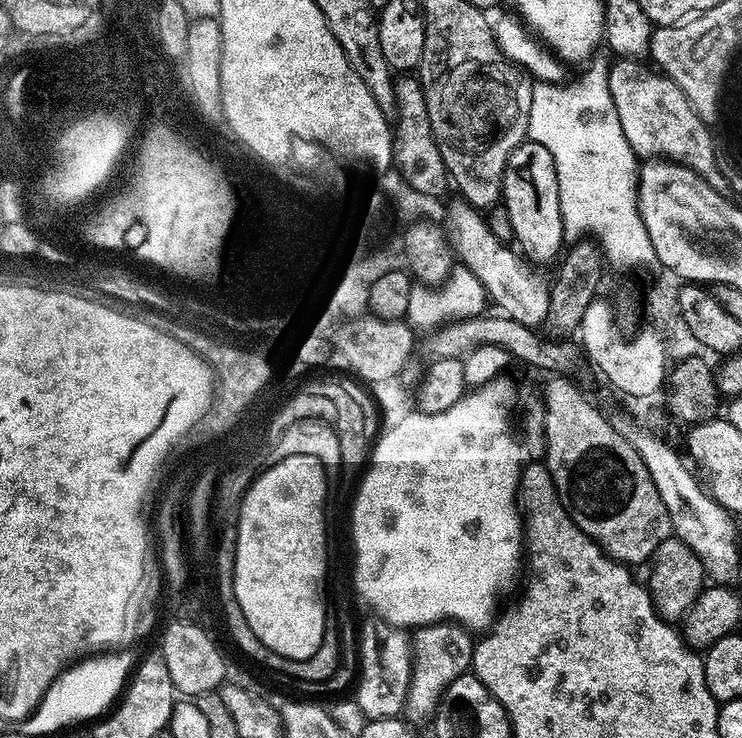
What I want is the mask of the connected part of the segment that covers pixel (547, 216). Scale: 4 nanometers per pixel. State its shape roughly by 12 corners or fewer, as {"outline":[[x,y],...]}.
{"outline":[[525,142],[504,171],[502,207],[533,265],[566,241],[558,174]]}

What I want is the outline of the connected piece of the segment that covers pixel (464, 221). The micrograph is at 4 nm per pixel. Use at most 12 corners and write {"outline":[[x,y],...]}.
{"outline":[[467,201],[448,228],[455,255],[503,315],[547,321],[546,282]]}

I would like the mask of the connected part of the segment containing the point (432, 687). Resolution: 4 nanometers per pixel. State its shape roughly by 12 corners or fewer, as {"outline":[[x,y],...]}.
{"outline":[[457,622],[411,637],[409,721],[433,715],[472,667],[474,636]]}

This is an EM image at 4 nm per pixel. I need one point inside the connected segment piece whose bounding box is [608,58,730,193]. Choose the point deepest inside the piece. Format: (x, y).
(659, 121)

